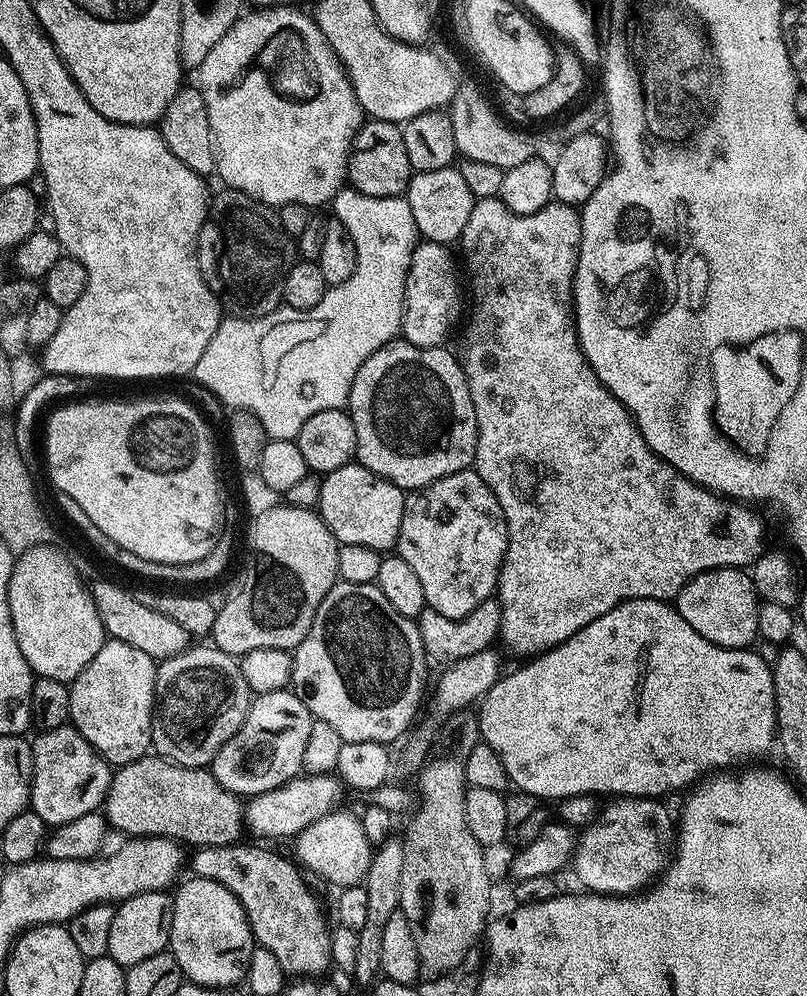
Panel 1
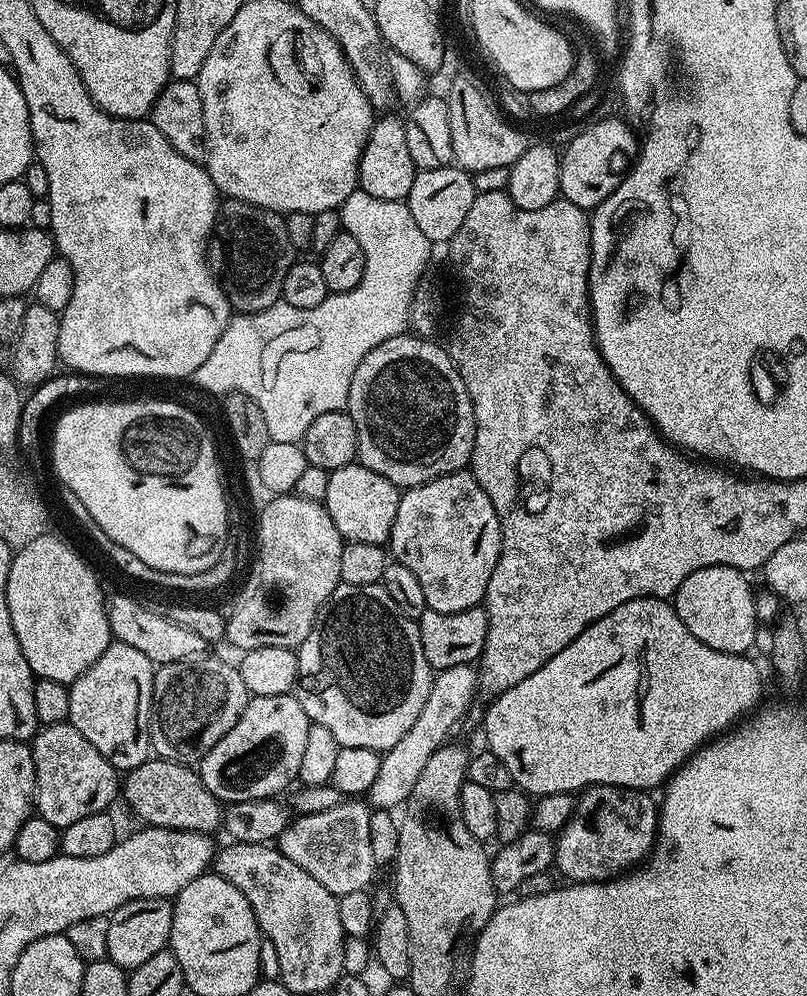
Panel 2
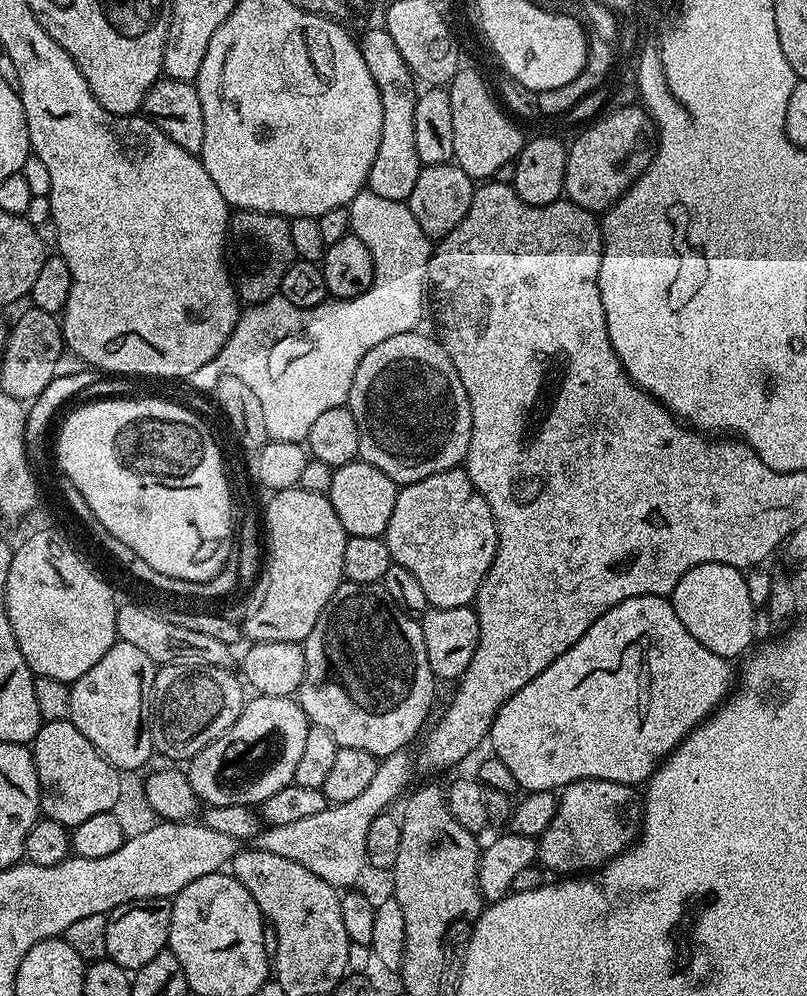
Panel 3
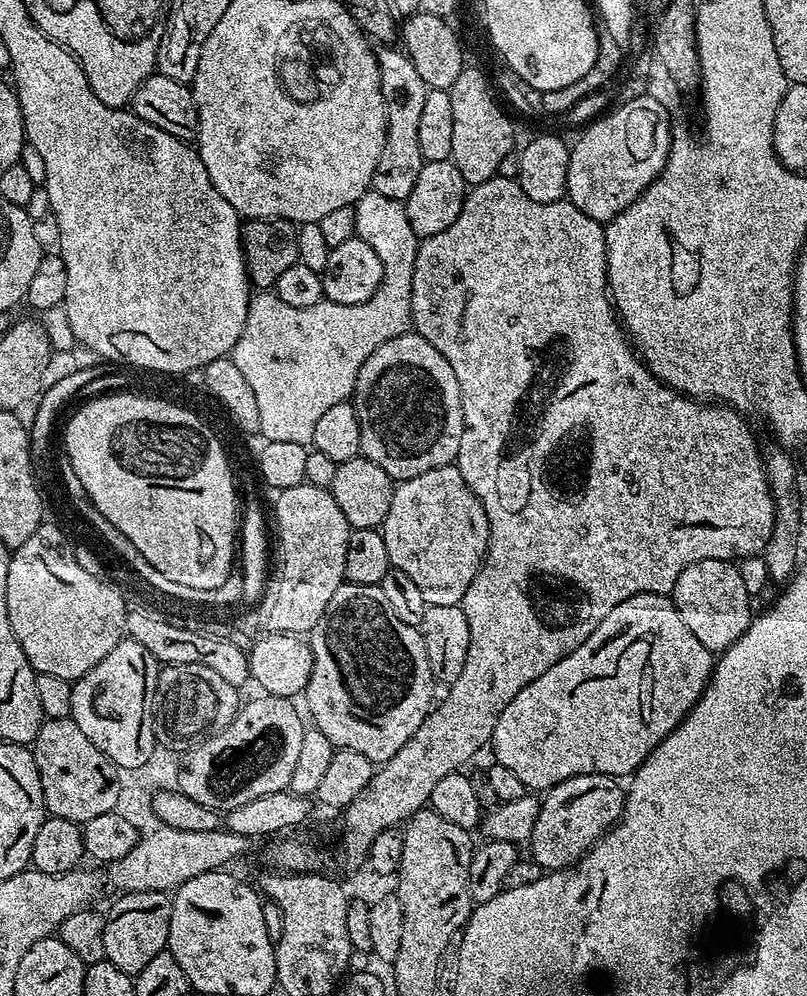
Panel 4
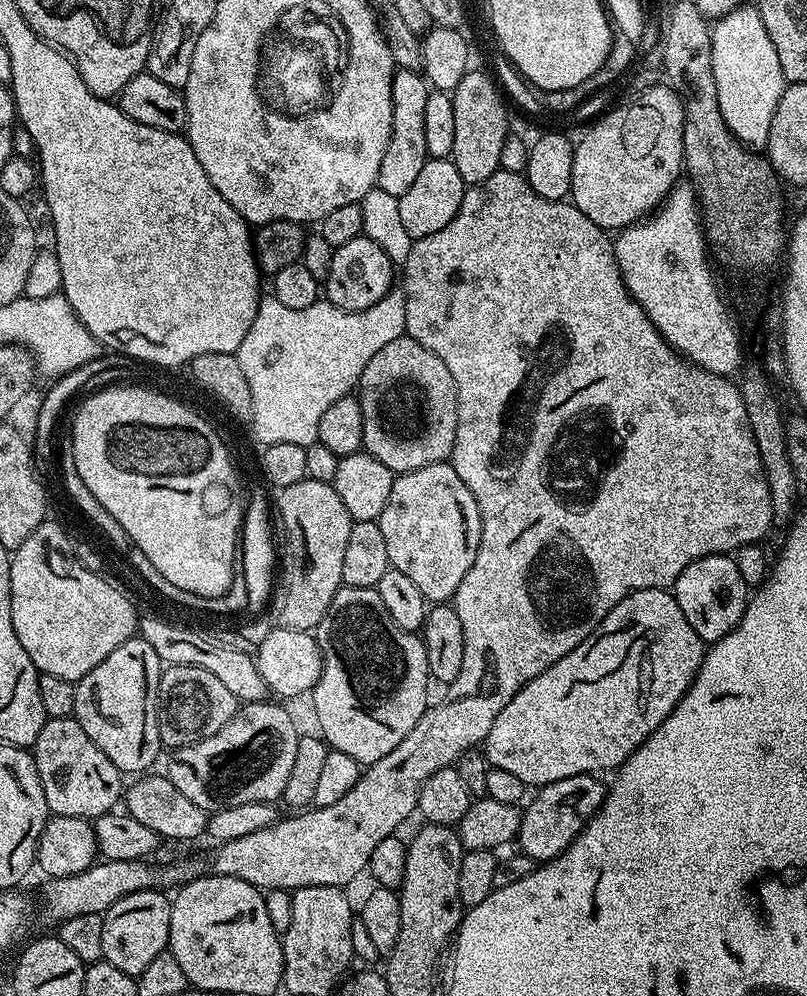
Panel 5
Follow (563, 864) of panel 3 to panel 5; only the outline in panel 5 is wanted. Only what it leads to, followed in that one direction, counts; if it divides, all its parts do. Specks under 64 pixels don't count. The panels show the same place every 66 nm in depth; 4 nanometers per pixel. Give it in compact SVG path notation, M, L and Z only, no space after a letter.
M571 775L558 782L550 782L539 789L532 801L524 808L518 835L519 851L537 862L547 862L562 854L571 846L593 814L604 803L607 792L604 782L597 775Z

